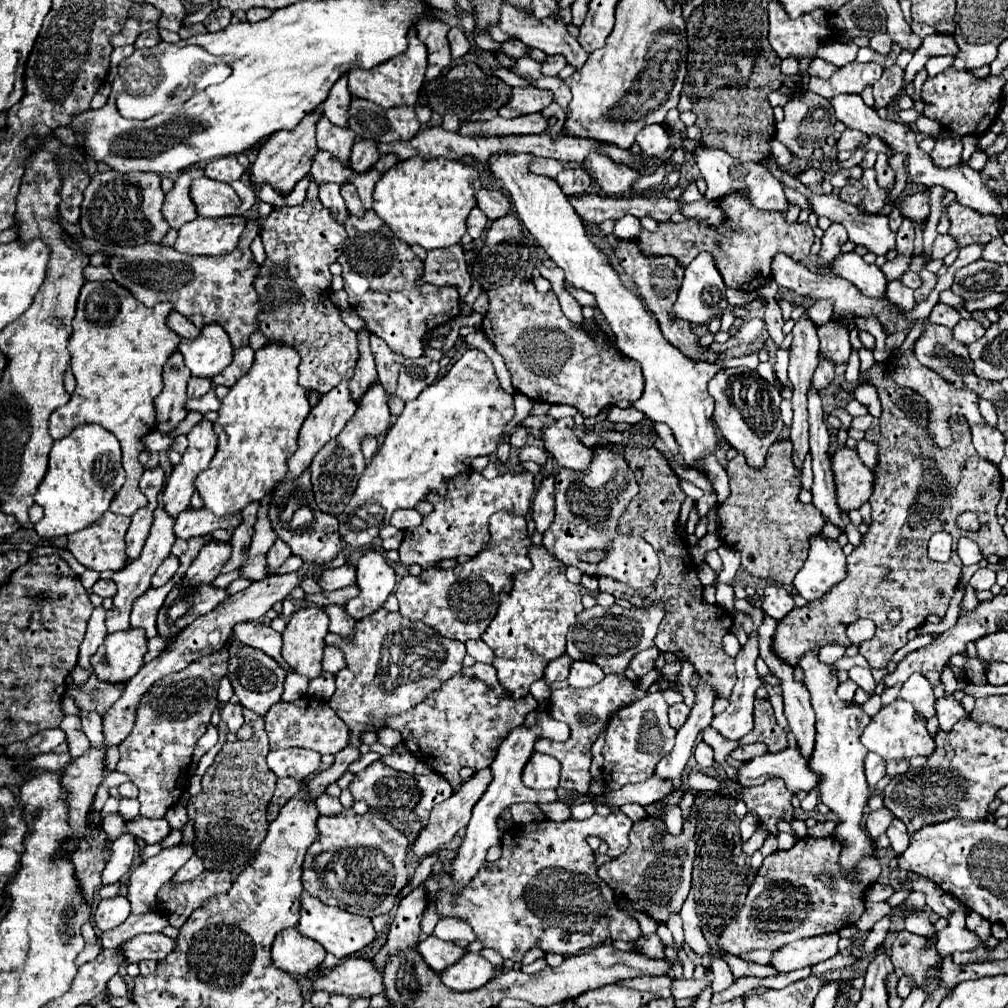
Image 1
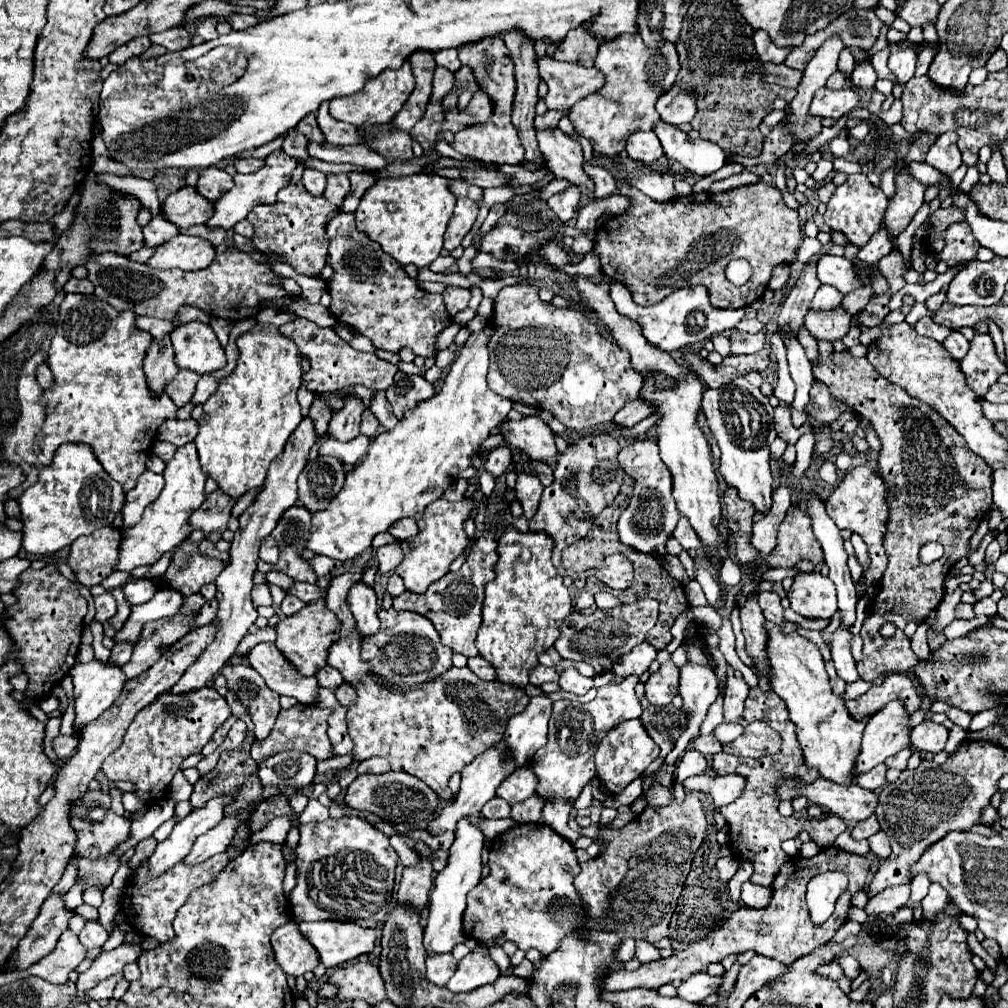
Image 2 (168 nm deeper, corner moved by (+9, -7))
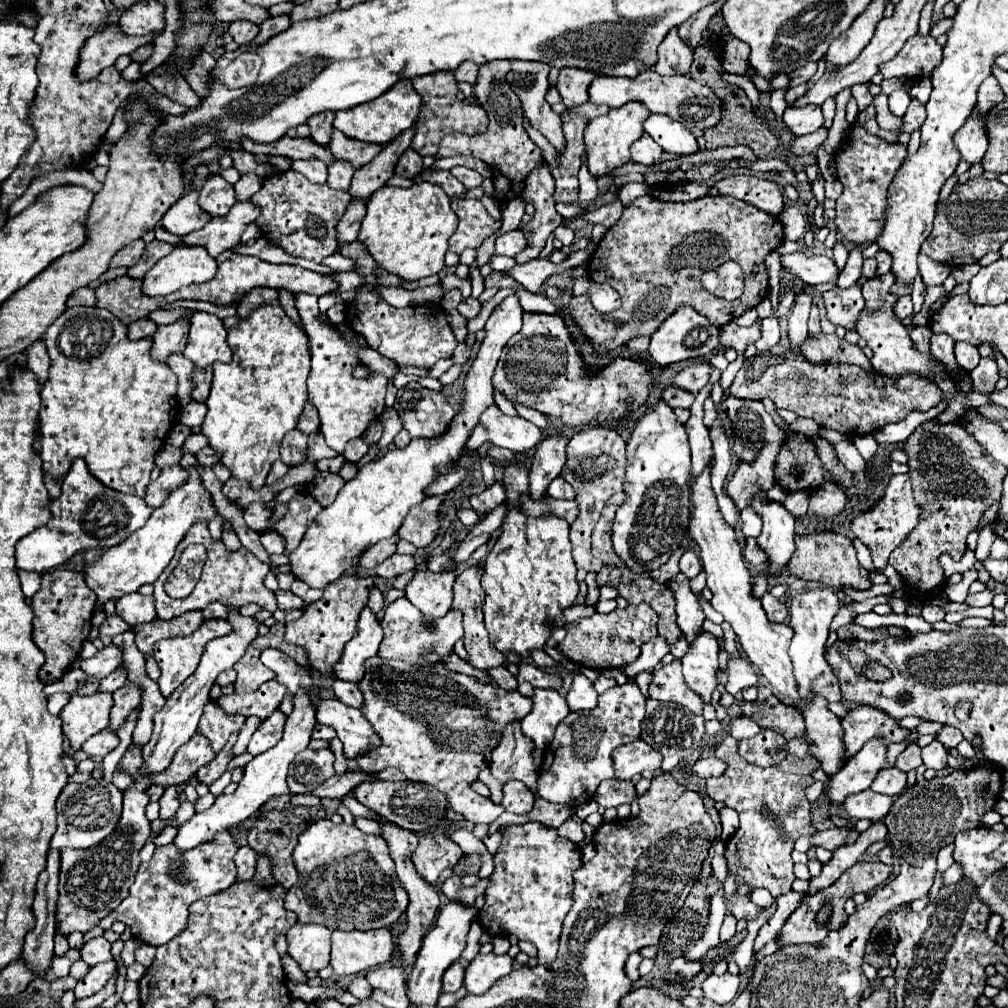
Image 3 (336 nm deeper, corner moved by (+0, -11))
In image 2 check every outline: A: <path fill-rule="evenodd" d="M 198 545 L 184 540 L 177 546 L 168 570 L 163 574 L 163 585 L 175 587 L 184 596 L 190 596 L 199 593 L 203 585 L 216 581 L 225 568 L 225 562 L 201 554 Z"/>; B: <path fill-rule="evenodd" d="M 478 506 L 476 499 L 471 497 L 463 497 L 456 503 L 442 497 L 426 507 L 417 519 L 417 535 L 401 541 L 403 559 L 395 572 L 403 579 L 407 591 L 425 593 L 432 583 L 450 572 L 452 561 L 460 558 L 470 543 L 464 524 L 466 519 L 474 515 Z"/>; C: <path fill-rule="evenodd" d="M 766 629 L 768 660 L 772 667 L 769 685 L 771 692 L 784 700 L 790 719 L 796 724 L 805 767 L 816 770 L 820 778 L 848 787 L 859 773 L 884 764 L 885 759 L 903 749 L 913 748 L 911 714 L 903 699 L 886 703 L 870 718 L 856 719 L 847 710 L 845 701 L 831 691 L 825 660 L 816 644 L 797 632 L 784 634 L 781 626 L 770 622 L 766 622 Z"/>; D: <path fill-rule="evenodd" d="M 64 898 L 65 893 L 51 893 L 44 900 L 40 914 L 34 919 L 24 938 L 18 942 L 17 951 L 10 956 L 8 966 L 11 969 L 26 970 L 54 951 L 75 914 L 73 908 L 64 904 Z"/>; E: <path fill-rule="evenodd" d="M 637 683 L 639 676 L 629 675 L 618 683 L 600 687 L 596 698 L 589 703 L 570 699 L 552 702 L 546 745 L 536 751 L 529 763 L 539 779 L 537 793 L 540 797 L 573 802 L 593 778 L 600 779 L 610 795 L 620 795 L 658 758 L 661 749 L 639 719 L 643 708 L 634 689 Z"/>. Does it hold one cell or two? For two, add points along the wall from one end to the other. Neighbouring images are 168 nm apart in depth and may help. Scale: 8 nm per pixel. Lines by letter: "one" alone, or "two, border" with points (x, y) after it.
A: one
B: one
C: two, border (869, 718), (863, 728), (860, 740), (860, 750), (854, 767), (855, 775)
D: one
E: two, border (638, 718), (621, 720), (599, 741), (593, 756), (595, 777)

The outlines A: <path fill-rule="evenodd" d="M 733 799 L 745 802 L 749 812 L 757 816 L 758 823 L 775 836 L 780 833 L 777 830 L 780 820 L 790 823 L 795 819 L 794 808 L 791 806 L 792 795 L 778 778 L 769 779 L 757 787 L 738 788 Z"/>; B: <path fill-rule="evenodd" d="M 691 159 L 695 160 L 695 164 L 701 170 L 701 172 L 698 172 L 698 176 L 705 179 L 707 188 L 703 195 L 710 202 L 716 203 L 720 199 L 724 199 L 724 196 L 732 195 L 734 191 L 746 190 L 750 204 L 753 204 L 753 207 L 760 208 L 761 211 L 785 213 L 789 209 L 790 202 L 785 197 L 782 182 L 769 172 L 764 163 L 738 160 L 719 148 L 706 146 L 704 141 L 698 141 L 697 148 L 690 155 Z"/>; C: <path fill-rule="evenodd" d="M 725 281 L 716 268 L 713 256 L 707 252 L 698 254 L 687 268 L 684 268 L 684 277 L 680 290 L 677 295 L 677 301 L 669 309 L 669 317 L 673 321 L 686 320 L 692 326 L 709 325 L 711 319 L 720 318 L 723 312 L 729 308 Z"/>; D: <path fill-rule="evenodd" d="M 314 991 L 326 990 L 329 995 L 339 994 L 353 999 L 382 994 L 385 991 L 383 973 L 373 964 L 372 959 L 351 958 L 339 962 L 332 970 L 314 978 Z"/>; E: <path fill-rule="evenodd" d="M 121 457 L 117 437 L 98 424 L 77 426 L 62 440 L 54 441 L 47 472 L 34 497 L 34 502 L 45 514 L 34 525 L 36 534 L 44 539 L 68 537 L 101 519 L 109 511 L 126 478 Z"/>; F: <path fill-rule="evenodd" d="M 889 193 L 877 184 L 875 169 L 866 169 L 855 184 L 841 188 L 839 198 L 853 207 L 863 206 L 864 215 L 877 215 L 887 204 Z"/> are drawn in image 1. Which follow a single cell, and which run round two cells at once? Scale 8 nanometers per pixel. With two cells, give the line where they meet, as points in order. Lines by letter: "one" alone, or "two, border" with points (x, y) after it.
A: one
B: one
C: one
D: one
E: one
F: one

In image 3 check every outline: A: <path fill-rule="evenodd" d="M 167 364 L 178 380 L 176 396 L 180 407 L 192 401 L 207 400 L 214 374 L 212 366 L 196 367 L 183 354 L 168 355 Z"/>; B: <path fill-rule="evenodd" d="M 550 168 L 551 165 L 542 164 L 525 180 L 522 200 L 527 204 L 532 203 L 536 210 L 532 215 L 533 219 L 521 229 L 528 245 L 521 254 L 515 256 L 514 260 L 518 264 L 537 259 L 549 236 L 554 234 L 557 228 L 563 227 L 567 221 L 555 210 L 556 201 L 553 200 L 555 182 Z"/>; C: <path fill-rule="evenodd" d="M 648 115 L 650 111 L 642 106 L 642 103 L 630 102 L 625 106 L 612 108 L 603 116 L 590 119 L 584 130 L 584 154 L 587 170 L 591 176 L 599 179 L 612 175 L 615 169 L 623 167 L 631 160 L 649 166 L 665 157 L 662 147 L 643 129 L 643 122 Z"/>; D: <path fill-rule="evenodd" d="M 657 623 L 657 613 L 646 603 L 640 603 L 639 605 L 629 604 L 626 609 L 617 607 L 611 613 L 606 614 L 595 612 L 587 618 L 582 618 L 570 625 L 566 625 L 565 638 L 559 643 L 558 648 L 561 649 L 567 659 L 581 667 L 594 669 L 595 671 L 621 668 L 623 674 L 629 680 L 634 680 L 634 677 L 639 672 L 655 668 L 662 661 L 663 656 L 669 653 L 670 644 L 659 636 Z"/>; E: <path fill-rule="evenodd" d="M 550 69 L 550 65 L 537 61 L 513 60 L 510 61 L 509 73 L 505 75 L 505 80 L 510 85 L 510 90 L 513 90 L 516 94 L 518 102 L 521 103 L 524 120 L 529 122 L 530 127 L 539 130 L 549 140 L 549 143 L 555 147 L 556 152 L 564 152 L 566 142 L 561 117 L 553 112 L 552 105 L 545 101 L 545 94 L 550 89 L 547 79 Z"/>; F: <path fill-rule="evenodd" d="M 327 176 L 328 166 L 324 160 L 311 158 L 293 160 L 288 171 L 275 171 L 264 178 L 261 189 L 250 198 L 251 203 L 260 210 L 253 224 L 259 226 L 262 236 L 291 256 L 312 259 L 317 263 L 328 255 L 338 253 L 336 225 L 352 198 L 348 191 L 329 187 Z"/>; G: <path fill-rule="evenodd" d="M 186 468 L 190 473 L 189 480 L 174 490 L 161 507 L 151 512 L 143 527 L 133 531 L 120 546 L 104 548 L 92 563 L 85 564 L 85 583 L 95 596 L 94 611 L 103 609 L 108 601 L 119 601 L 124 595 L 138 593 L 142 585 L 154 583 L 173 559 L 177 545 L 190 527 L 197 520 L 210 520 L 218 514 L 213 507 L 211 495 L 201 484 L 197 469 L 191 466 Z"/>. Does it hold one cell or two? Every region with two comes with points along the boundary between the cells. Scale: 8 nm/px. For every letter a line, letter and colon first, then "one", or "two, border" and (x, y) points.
A: two, border (194, 366), (190, 372), (192, 388), (189, 397), (192, 400)
B: one
C: two, border (645, 133), (643, 132), (630, 145), (629, 154), (631, 159)
D: two, border (658, 634), (649, 638), (640, 647), (640, 653), (633, 662), (621, 668)
E: one
F: two, border (292, 168), (300, 172), (311, 182), (325, 182)
G: one

